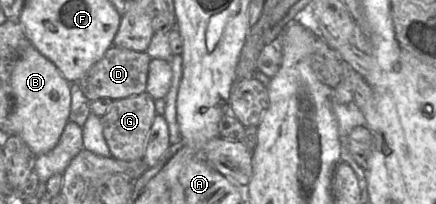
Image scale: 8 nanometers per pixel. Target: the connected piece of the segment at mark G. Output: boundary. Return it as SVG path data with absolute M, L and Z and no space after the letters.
M147 92L113 100L107 112L100 117L103 135L111 157L124 161L143 159L146 142L156 114L155 101Z

